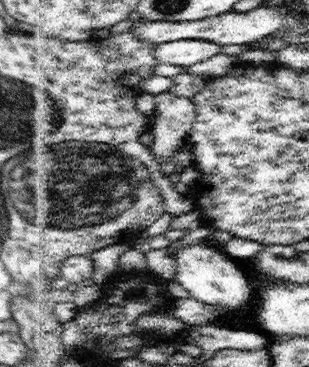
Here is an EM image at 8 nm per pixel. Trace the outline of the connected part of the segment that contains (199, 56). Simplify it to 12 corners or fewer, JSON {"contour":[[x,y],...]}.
{"contour":[[184,38],[159,44],[159,63],[190,67],[212,59],[222,46]]}

